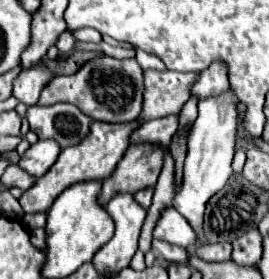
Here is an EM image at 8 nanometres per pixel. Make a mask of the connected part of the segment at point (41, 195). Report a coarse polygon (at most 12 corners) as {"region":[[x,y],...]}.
{"region":[[94,122],[20,206],[46,212],[68,186],[108,178],[136,122]]}

